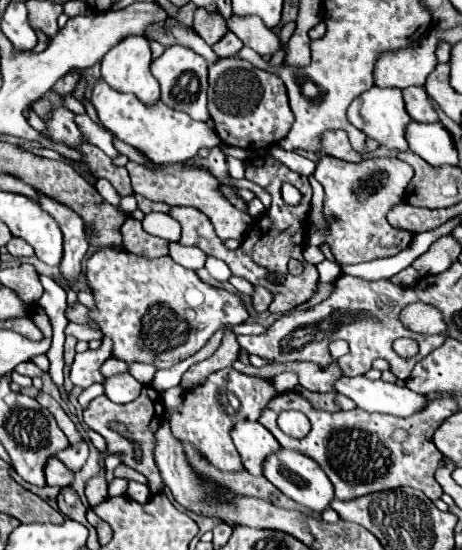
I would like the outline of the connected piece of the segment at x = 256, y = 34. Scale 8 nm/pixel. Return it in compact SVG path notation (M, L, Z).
M233 16L227 20L227 24L229 30L235 32L245 46L253 48L261 56L273 56L275 52L281 50L279 36L273 30L269 30L257 16L247 16L247 18Z

